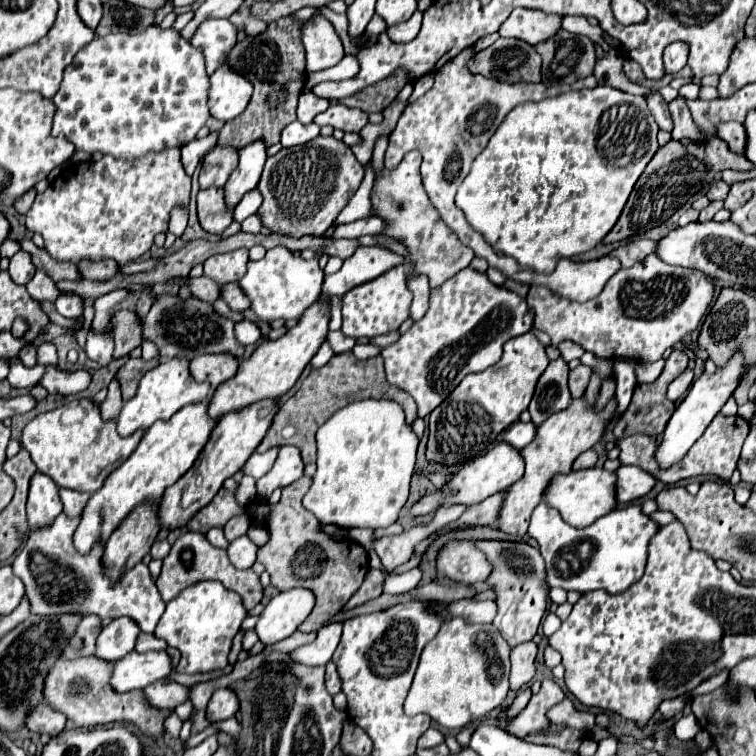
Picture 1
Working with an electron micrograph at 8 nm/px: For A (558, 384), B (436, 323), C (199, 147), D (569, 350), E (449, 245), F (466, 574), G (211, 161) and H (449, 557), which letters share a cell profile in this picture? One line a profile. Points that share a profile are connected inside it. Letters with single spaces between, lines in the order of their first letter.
A
B
C
D
E
F H
G

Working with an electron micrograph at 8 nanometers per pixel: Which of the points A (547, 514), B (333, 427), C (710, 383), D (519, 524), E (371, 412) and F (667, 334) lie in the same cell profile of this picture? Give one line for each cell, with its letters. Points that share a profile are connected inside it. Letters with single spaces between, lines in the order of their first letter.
A
B E
C
D
F

